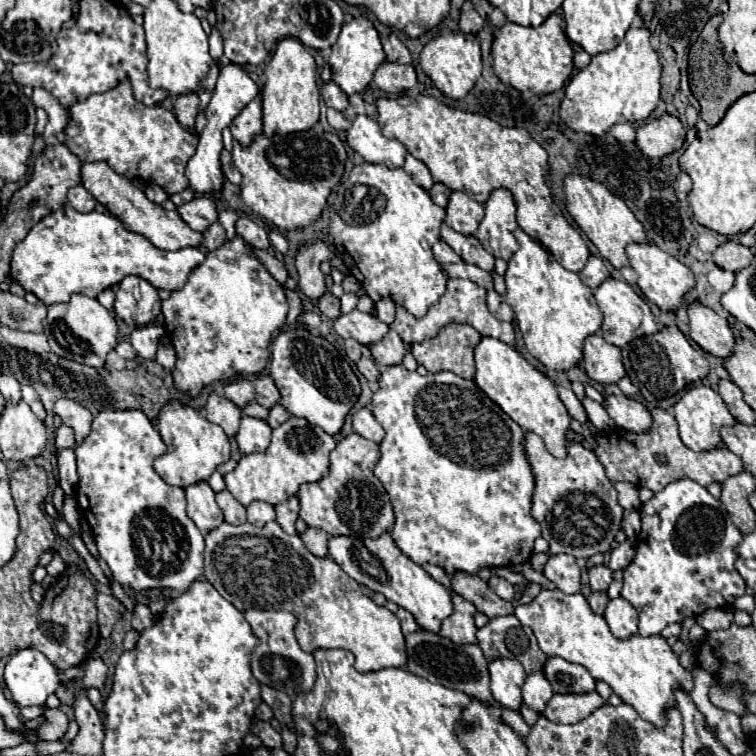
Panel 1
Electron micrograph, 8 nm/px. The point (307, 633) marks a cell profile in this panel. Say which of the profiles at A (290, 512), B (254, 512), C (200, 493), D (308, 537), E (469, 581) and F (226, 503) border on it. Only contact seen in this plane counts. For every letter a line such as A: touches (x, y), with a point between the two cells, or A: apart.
A: touches (283, 528)
B: touches (260, 526)
C: touches (214, 527)
D: touches (307, 549)
E: apart
F: touches (234, 524)

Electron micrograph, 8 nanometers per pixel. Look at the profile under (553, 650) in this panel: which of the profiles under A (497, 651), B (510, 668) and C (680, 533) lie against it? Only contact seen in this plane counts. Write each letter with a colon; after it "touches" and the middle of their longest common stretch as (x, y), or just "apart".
A: touches (533, 634)
B: apart
C: touches (647, 636)

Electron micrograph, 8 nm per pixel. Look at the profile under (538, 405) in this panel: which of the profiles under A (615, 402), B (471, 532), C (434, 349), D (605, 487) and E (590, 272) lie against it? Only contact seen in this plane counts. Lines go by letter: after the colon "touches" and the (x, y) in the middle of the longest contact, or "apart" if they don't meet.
A: apart
B: touches (498, 405)
C: touches (474, 358)
D: touches (545, 447)
E: apart

